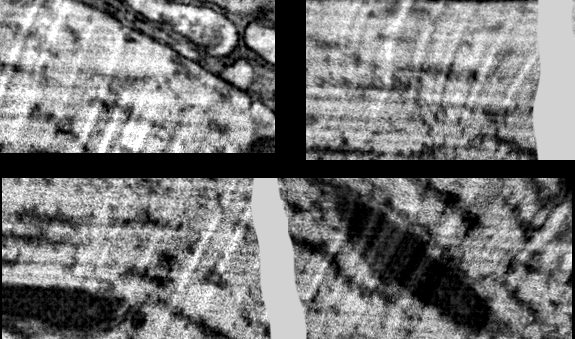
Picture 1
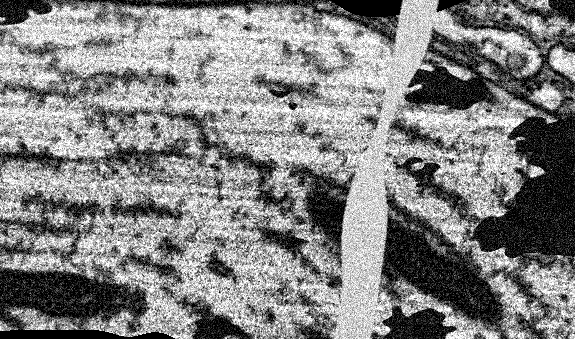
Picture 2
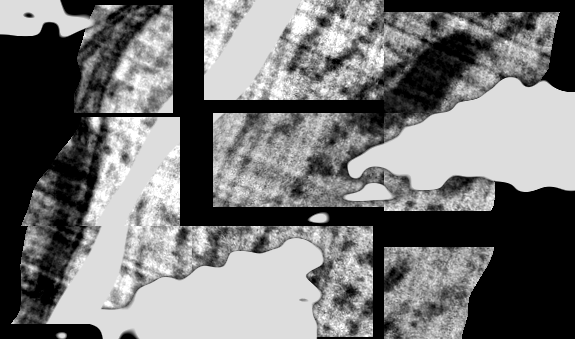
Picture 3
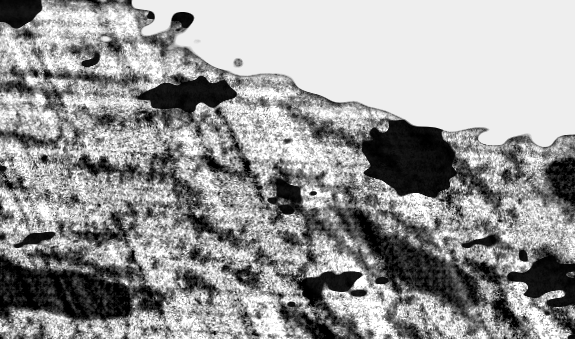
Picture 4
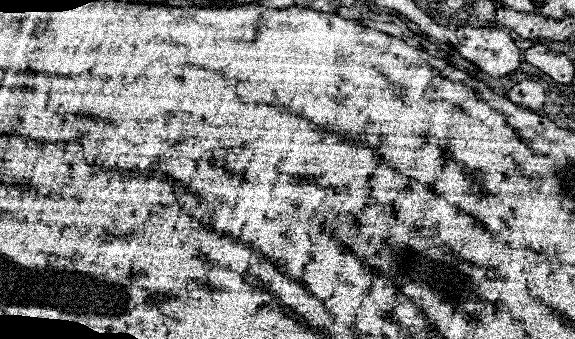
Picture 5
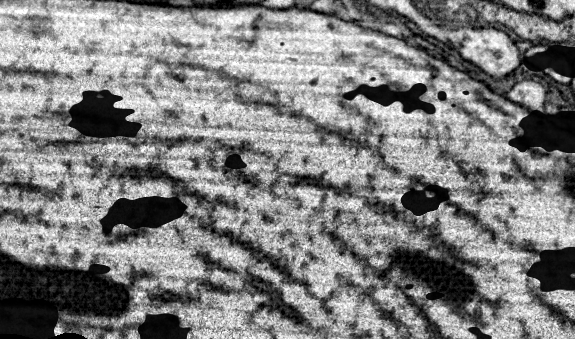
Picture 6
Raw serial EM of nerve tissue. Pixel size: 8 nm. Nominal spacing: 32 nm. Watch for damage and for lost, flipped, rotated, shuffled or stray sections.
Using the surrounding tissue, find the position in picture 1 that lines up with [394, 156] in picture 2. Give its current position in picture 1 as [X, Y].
[110, 135]

